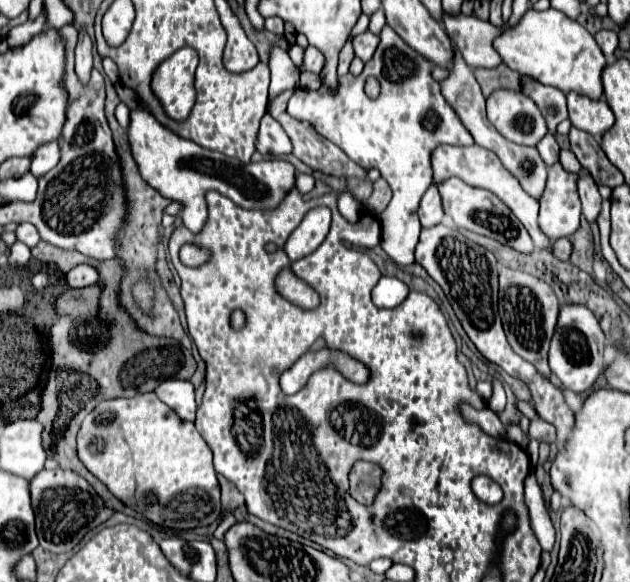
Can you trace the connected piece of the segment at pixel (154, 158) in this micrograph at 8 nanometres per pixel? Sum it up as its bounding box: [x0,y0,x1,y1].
[127,109,295,233]

